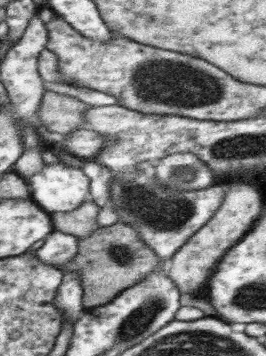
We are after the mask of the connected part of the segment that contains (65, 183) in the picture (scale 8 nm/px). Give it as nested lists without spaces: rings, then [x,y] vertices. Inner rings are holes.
[[[51,157],[26,182],[32,188],[31,200],[45,212],[71,212],[89,198],[89,182],[83,170]]]

